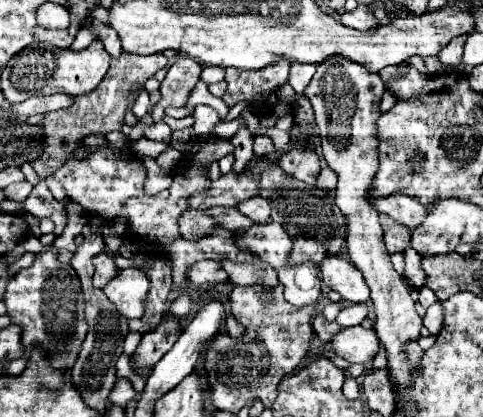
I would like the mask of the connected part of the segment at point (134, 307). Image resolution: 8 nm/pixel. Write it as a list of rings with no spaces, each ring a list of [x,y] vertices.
[[[139,268],[119,270],[117,278],[113,278],[103,292],[117,306],[117,310],[125,318],[143,318],[145,314],[145,298],[149,290],[149,278]]]

